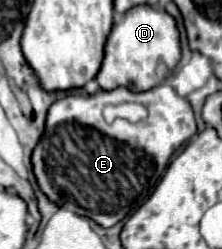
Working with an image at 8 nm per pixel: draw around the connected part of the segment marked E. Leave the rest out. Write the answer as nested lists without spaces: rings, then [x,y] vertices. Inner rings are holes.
[[[168,84],[154,86],[146,92],[134,92],[130,88],[114,88],[114,90],[100,90],[92,96],[66,96],[62,100],[56,100],[48,108],[46,128],[32,152],[32,170],[36,176],[36,182],[40,190],[60,208],[70,210],[78,216],[86,216],[94,220],[102,228],[112,228],[120,220],[132,216],[154,192],[156,184],[164,176],[164,170],[170,162],[170,156],[196,134],[196,120],[192,106],[186,98],[178,96],[174,88]],[[128,96],[136,96],[138,102],[142,102],[148,108],[148,118],[140,120],[136,124],[128,120],[114,120],[112,124],[106,124],[102,118],[102,108],[106,104],[120,104],[128,102]],[[68,144],[76,144],[76,152],[68,150]]]

